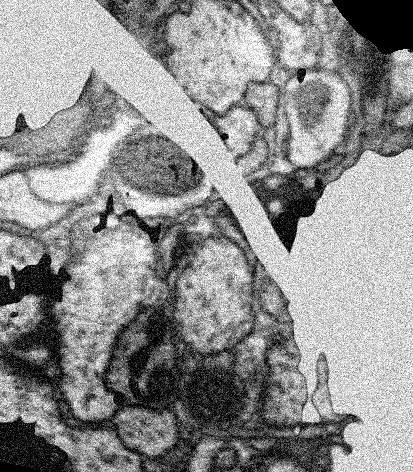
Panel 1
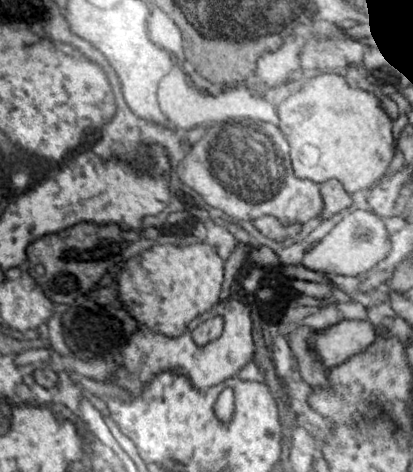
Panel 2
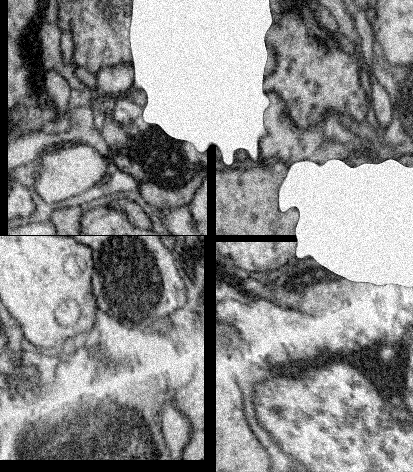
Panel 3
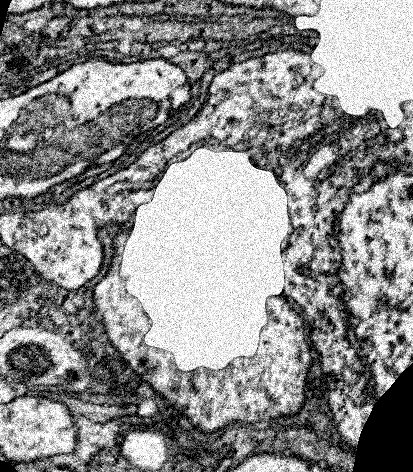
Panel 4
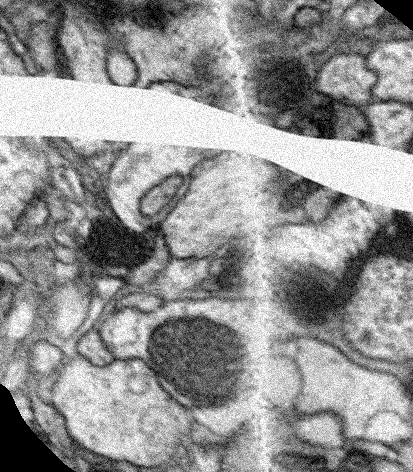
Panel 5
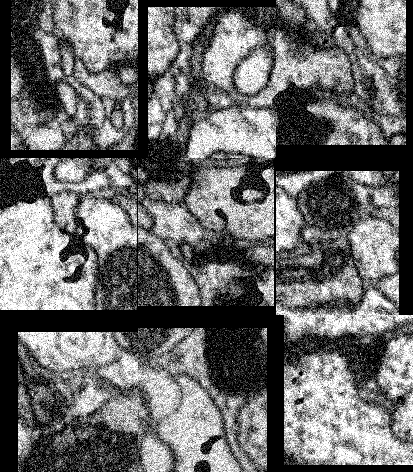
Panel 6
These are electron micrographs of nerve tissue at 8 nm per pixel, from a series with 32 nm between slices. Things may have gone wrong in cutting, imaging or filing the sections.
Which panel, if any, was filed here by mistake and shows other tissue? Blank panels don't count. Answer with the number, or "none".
4

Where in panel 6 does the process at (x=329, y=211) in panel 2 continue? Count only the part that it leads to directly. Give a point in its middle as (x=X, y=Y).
(x=66, y=206)

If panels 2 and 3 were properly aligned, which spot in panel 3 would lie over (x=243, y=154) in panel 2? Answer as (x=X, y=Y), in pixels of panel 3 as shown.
(x=131, y=284)

